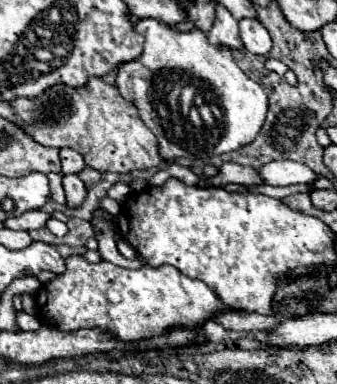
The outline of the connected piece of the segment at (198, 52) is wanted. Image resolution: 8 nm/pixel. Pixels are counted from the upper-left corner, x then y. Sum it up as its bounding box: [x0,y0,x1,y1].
[116,18,268,160]

